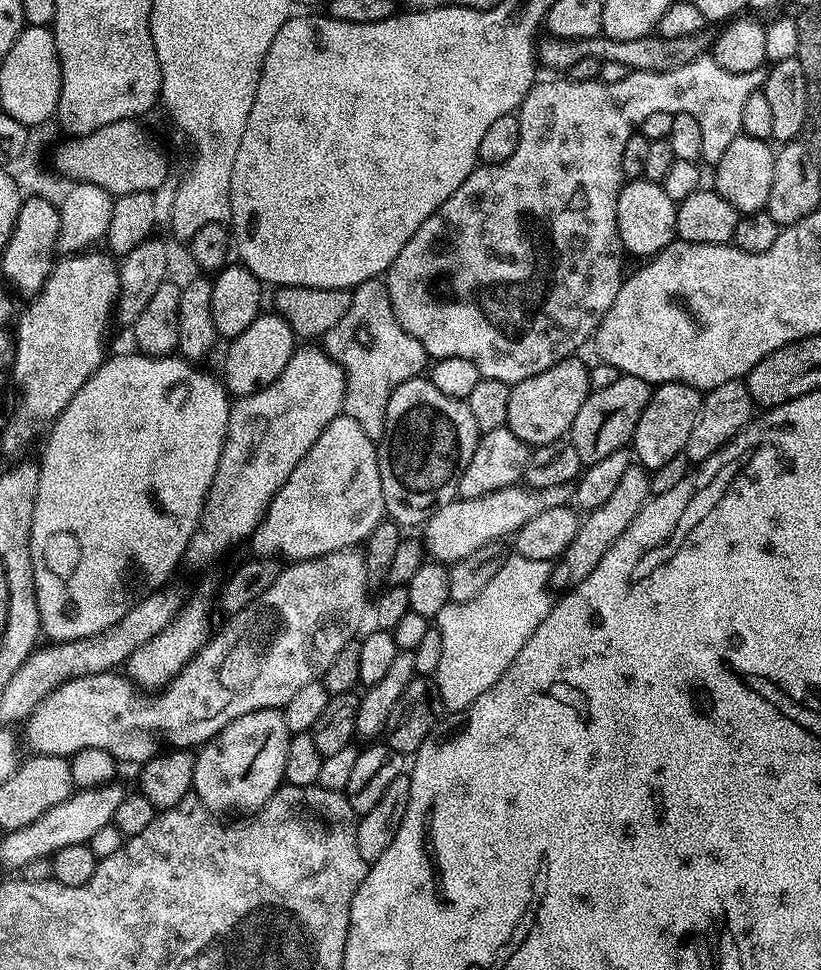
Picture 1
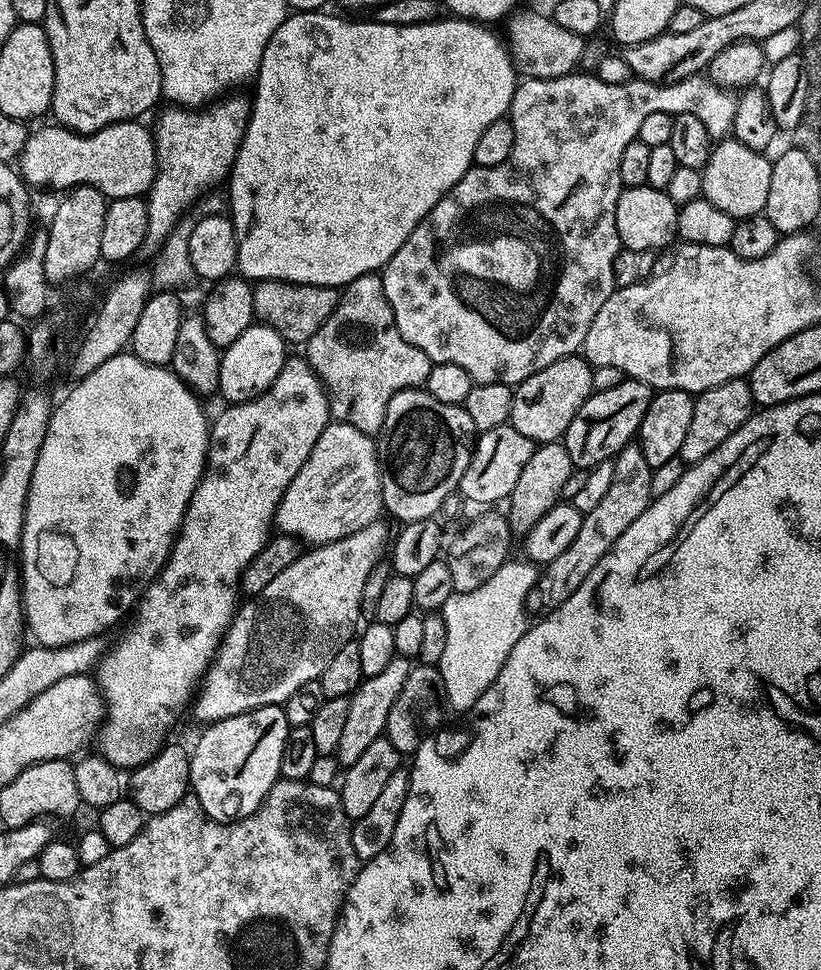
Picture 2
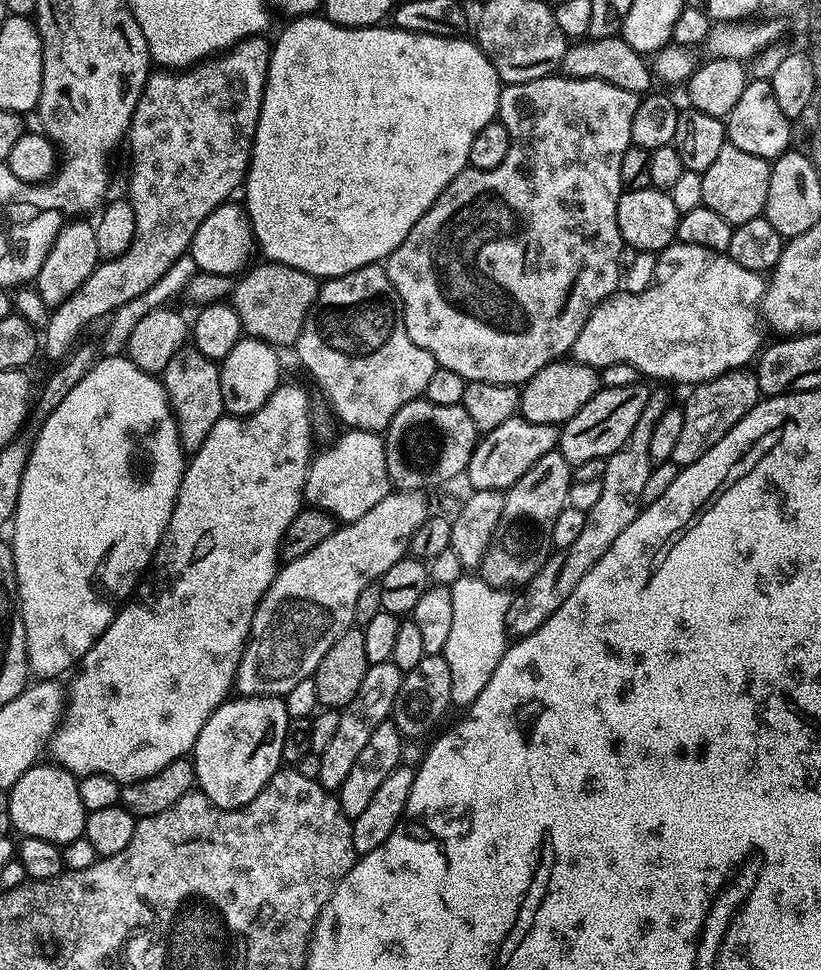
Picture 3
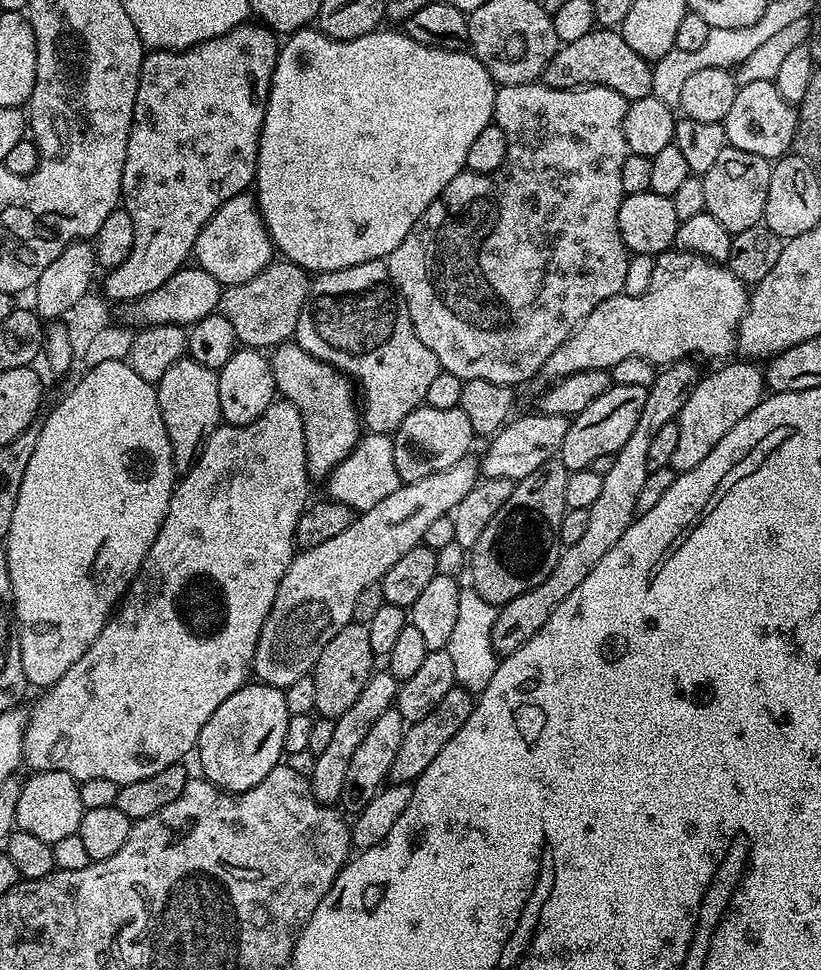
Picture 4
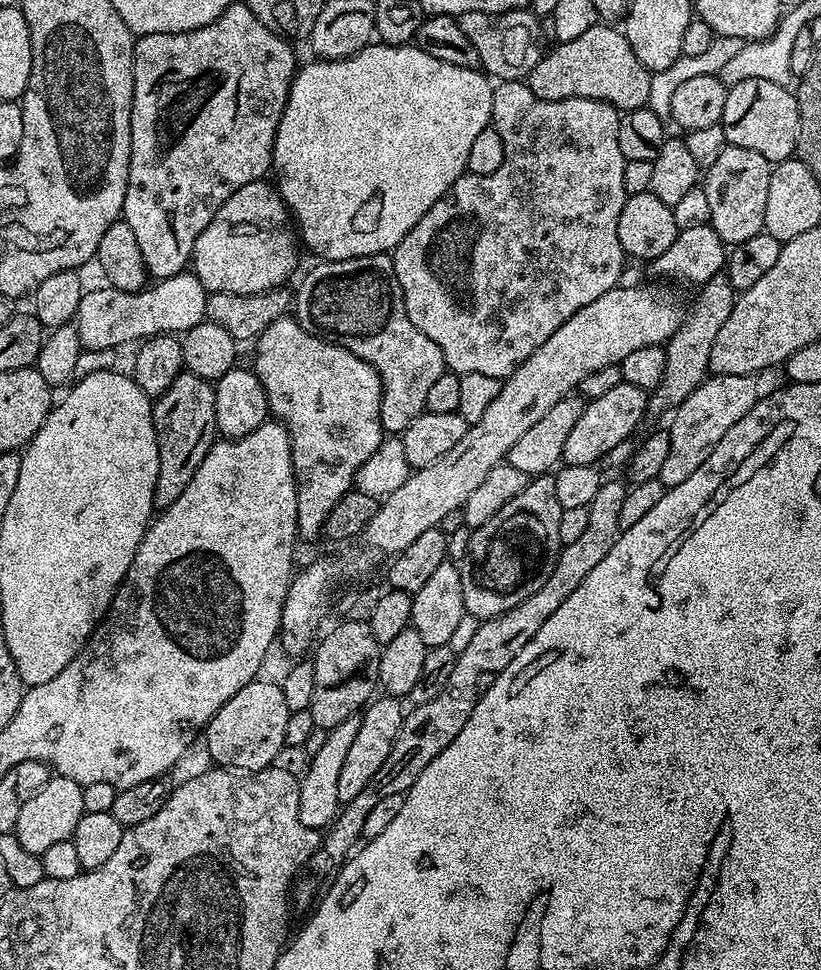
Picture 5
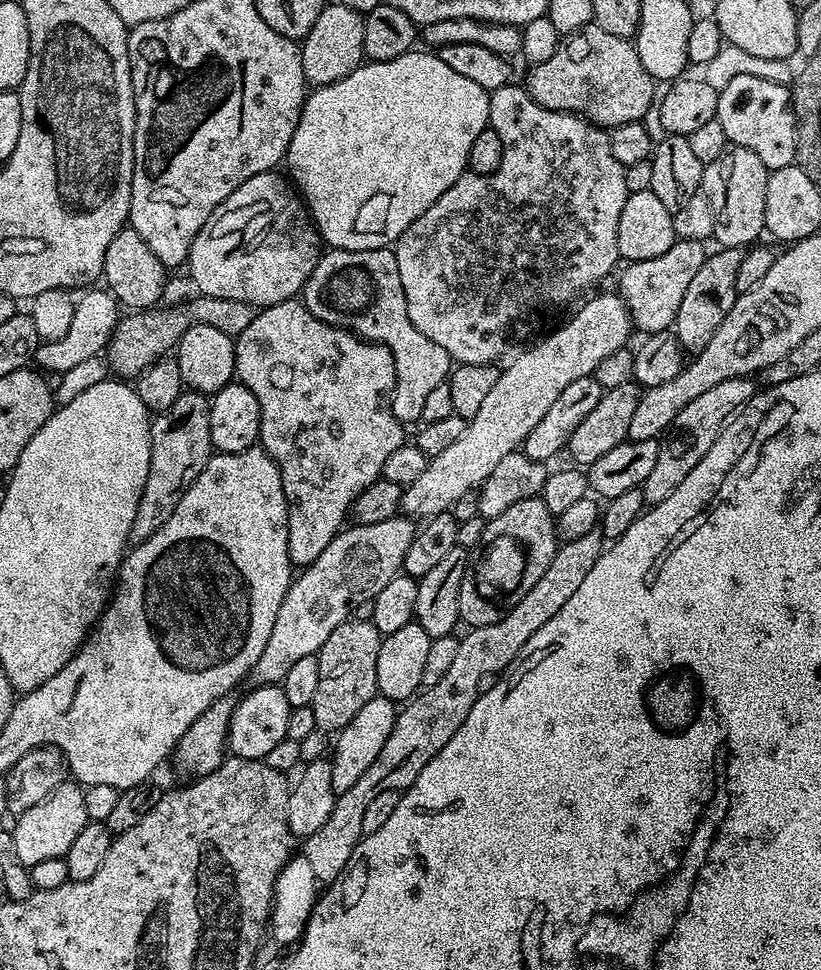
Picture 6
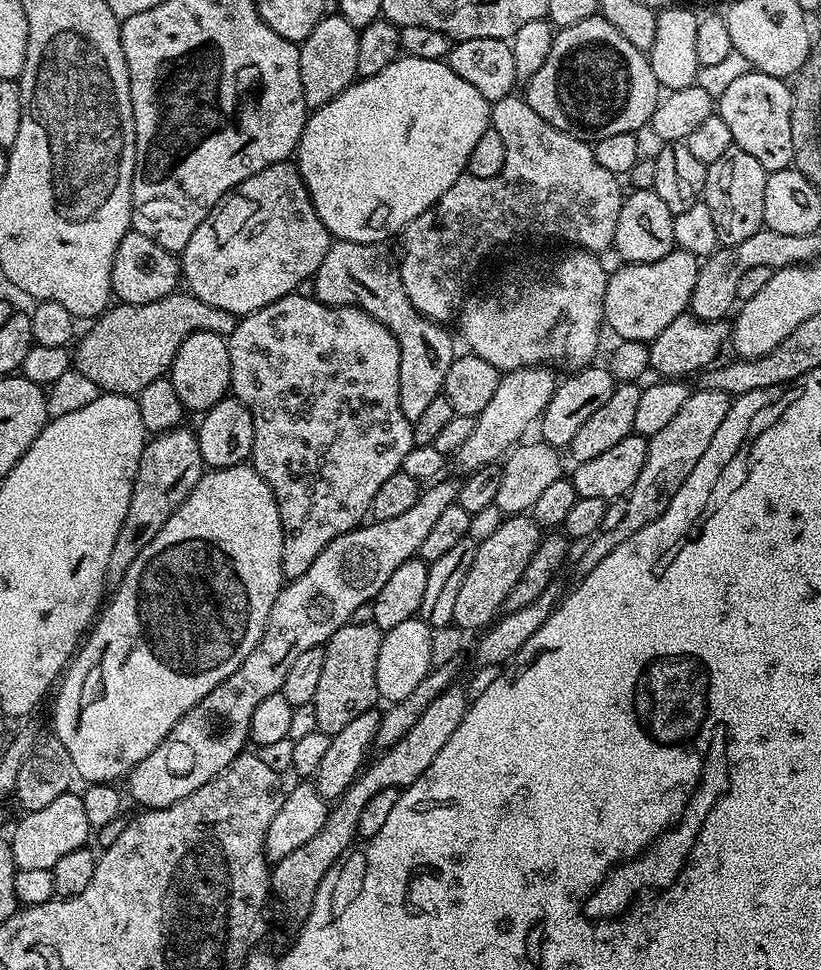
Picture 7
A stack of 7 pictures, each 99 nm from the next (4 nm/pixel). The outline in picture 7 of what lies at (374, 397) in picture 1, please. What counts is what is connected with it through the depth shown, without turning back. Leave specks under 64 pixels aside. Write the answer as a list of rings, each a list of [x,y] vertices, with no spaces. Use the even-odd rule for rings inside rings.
[[[336,240],[326,258],[322,258],[322,266],[318,266],[314,277],[316,284],[315,299],[321,300],[330,308],[361,308],[366,314],[370,314],[382,326],[390,330],[390,334],[396,336],[398,350],[400,351],[400,369],[398,378],[400,379],[400,389],[398,398],[402,406],[402,414],[410,421],[418,419],[424,411],[438,398],[444,391],[446,382],[446,370],[450,370],[454,359],[452,352],[452,340],[448,337],[447,327],[441,326],[435,320],[427,320],[417,308],[412,305],[410,298],[406,298],[406,286],[402,286],[400,277],[400,265],[397,257],[392,257],[392,252],[388,249],[387,243],[363,244],[362,242],[350,242],[349,240]]]

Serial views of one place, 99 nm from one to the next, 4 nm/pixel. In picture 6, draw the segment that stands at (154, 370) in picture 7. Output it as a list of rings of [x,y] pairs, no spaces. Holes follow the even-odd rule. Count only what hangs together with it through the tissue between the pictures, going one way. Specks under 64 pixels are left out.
[[[199,294],[193,297],[189,304],[180,304],[177,308],[157,306],[129,311],[117,324],[112,332],[112,339],[108,342],[106,363],[109,369],[120,378],[138,377],[155,360],[169,355],[182,338],[182,334],[190,330],[190,326],[214,326],[214,330],[222,330],[222,334],[235,338],[242,334],[242,330],[246,330],[246,326],[250,326],[257,314],[257,309],[246,302],[238,302],[238,298],[210,298]]]

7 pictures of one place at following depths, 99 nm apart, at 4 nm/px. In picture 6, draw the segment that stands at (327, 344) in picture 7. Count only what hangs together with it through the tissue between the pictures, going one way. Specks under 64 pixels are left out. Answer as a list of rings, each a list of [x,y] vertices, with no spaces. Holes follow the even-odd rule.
[[[293,298],[286,302],[278,302],[269,308],[261,308],[257,311],[255,318],[242,330],[242,334],[235,337],[236,346],[236,375],[235,379],[244,384],[258,398],[260,407],[260,439],[259,447],[264,449],[266,454],[278,466],[282,474],[282,490],[286,494],[288,503],[288,553],[293,565],[307,566],[312,564],[330,546],[330,542],[336,537],[336,533],[345,527],[350,516],[350,509],[354,498],[366,490],[378,479],[381,479],[386,466],[386,458],[394,454],[394,450],[401,448],[406,443],[405,425],[392,412],[392,395],[396,389],[396,367],[394,366],[394,354],[386,346],[375,344],[373,340],[365,340],[356,335],[355,332],[346,328],[335,328],[333,324],[322,322],[310,314],[308,307],[299,299]]]

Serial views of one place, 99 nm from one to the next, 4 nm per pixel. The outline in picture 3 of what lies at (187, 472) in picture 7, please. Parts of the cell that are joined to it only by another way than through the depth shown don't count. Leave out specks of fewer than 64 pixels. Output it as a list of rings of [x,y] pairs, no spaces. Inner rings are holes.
[[[185,346],[170,358],[166,370],[162,374],[162,383],[168,401],[172,403],[172,412],[176,415],[176,424],[180,427],[180,443],[185,453],[196,452],[202,446],[206,434],[214,427],[220,417],[225,415],[222,402],[222,386],[220,385],[220,365],[215,360],[206,358],[202,350],[194,346]]]

